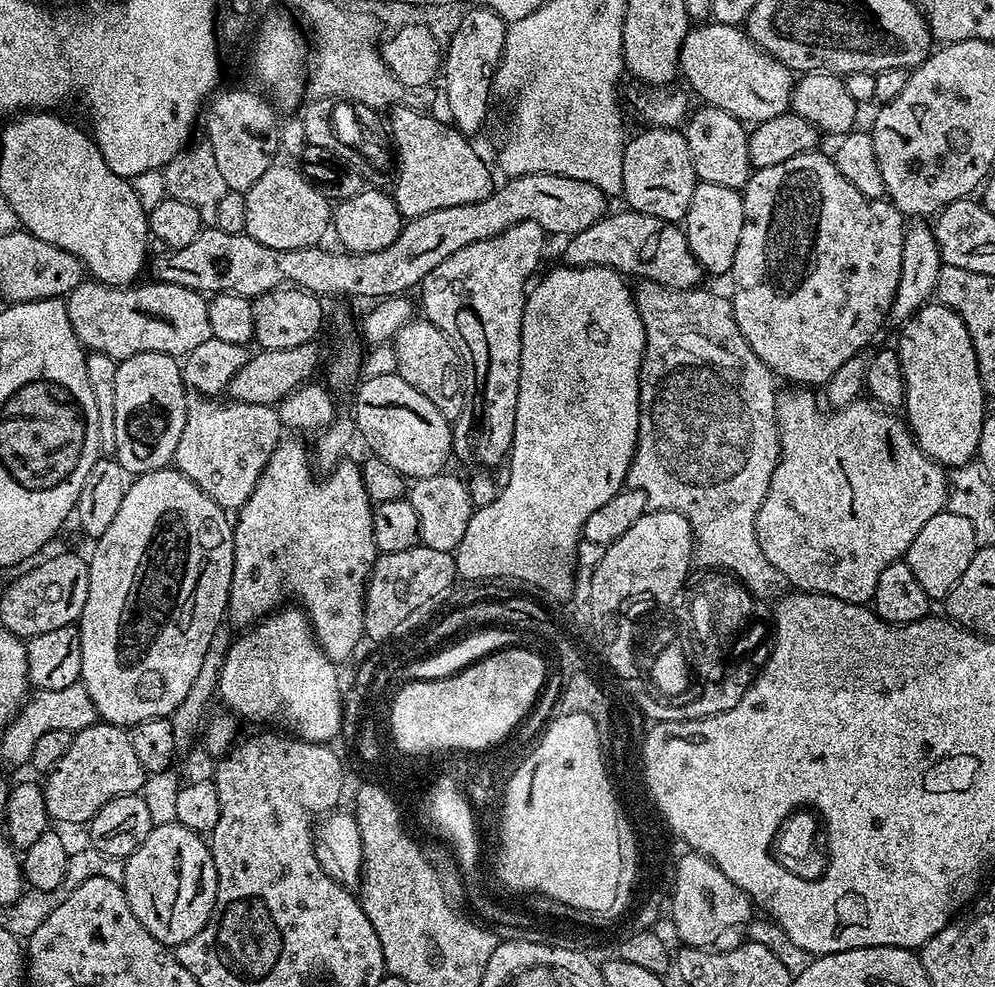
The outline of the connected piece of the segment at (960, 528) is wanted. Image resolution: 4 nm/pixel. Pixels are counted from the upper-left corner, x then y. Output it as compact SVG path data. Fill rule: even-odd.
M947 510L934 514L922 530L918 530L914 542L910 542L906 562L918 578L918 586L926 590L929 601L943 602L948 597L950 590L958 586L958 578L970 566L970 558L974 558L978 547L976 541L977 525L973 524L970 518L962 518L962 514L954 514Z

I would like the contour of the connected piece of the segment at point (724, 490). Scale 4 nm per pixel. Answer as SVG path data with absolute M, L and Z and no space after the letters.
M641 283L635 289L636 309L642 318L644 327L644 361L640 367L640 438L636 453L628 471L627 487L637 488L648 495L648 507L662 512L677 512L685 516L692 527L694 541L694 560L697 565L708 570L723 570L736 577L753 597L768 596L782 584L778 570L770 566L766 554L762 554L762 546L758 546L756 537L756 519L762 506L762 498L766 498L766 490L770 486L770 478L780 461L780 431L776 421L777 381L772 369L767 368L750 350L742 330L738 330L738 322L732 313L732 302L727 295L719 296L716 292L707 292L704 286L695 288L667 288L661 284Z

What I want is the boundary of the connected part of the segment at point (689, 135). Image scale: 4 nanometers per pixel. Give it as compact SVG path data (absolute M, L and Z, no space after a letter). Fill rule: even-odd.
M704 104L687 117L682 131L686 146L690 146L690 158L694 162L697 181L714 182L714 186L730 186L743 189L753 174L748 153L748 133L745 121L713 104Z

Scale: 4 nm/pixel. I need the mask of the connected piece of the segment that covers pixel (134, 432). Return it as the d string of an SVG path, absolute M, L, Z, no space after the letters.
M139 352L119 361L118 374L114 377L114 458L129 474L153 472L169 467L175 461L182 430L190 418L190 400L188 404L187 398L189 399L184 386L184 374L177 357Z

